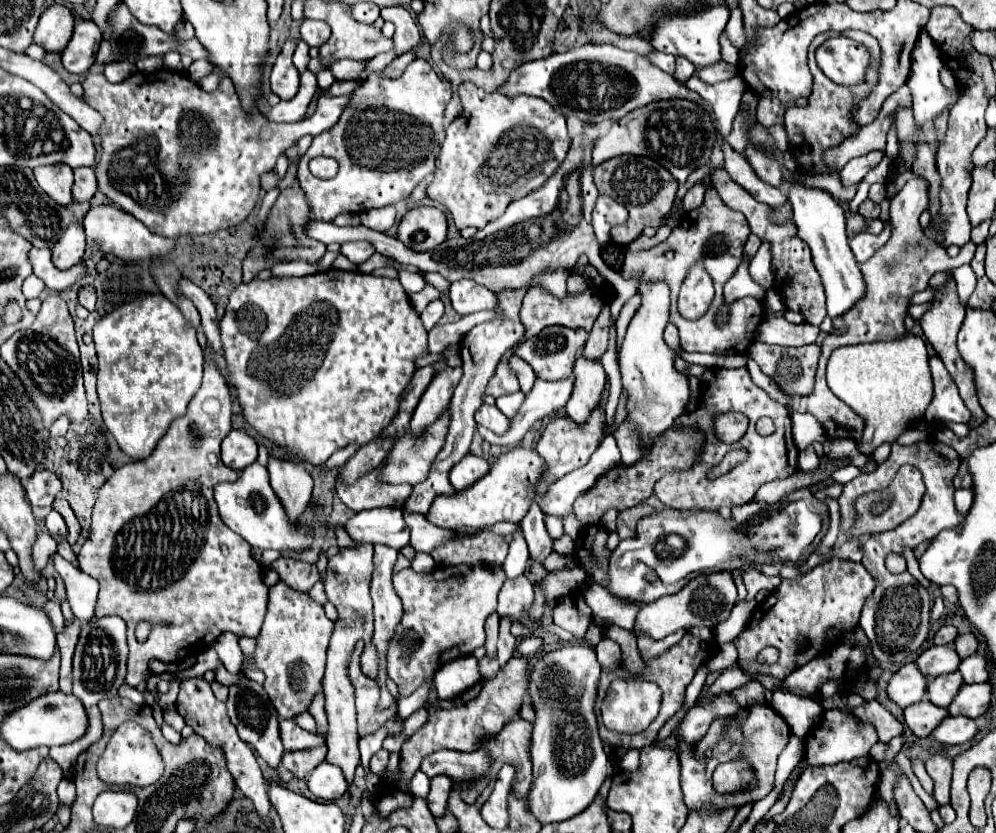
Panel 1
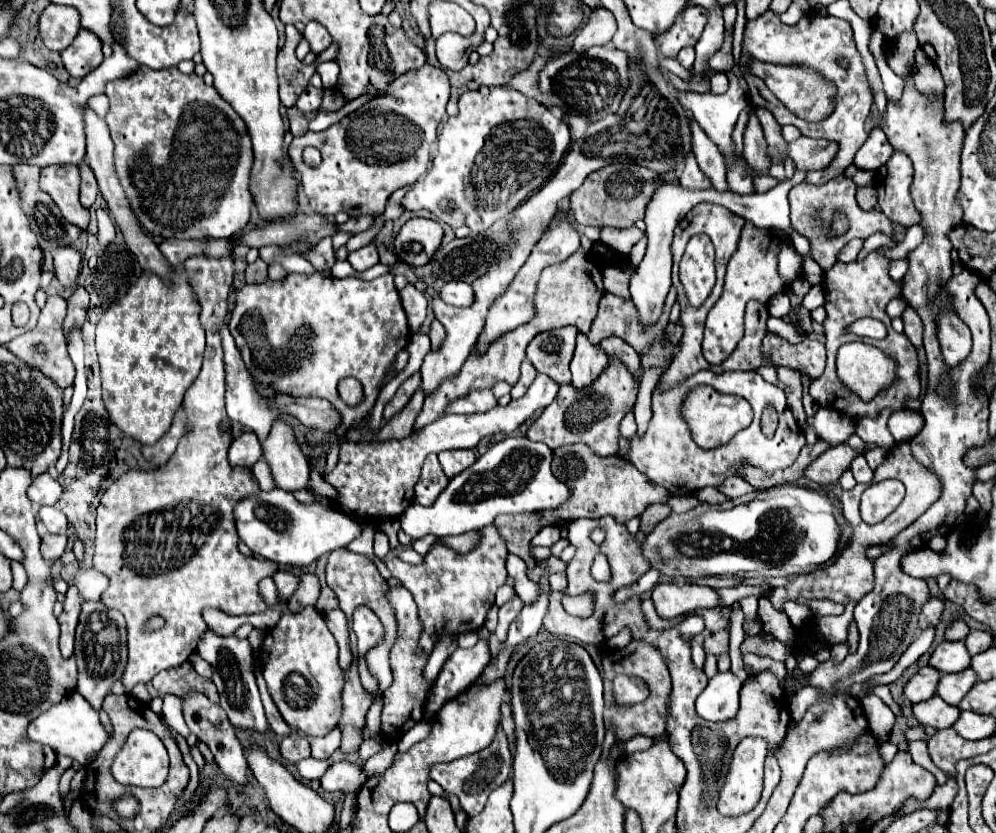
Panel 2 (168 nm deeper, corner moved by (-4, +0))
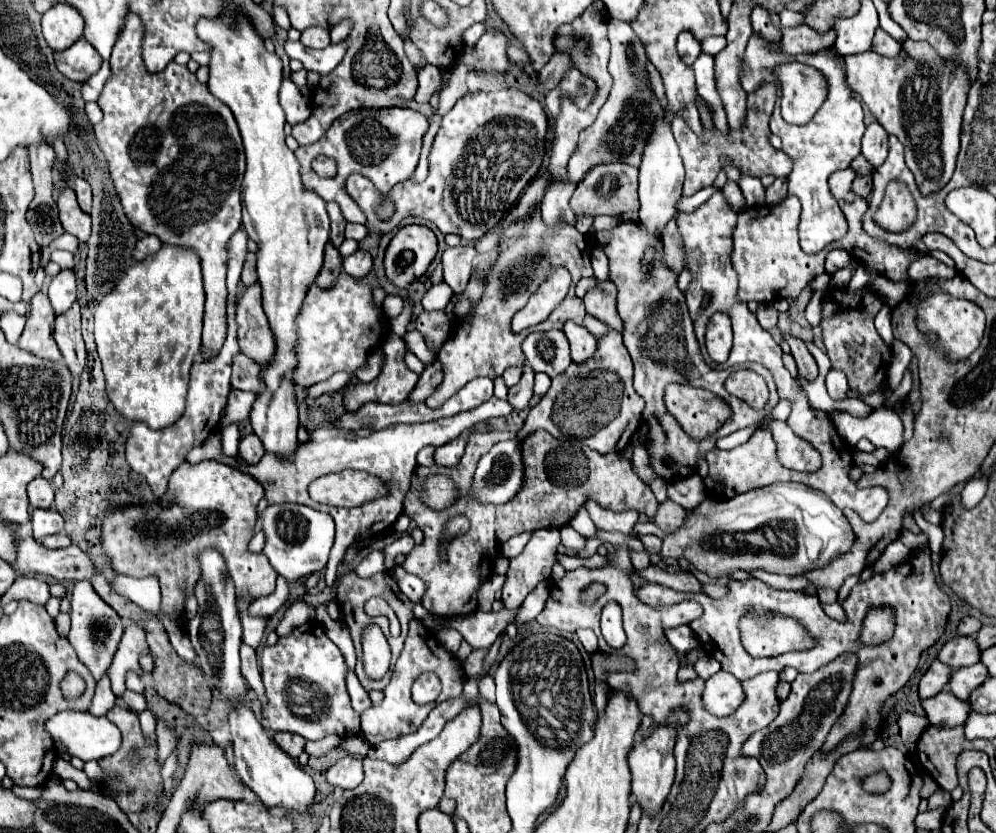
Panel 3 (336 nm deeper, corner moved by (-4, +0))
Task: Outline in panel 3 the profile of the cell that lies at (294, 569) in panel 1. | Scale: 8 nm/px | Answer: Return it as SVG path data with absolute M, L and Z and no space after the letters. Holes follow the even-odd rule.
M297 601L297 603L293 603L293 605L287 609L285 617L281 619L281 623L277 625L275 631L277 631L279 637L287 637L293 629L297 629L299 625L303 625L303 623L309 621L309 619L315 619L315 609L309 607L309 605L305 605L303 601Z

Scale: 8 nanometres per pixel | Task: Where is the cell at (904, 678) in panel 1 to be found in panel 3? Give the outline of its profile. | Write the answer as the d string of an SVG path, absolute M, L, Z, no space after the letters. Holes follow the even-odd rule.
M935 659L931 663L931 667L927 669L927 673L919 681L919 697L929 699L929 697L941 693L945 689L945 685L949 683L951 673L953 673L953 669L949 665Z

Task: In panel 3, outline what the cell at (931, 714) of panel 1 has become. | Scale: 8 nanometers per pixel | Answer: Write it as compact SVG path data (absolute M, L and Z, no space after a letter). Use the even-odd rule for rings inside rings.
M941 691L931 699L923 701L923 709L931 725L957 727L963 725L971 713L969 701L957 699L951 691Z

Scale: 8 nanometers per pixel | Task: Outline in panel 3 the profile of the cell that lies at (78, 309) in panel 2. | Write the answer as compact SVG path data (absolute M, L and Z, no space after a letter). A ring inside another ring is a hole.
M73 303L73 307L59 315L55 319L55 341L59 345L59 351L69 367L69 371L77 377L81 375L85 363L87 363L87 351L81 337L81 315L79 315L79 303Z

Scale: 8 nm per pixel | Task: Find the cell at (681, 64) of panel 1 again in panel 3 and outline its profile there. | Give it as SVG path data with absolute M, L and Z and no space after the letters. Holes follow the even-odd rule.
M681 33L681 37L677 39L677 51L679 51L679 57L687 63L687 65L693 65L695 59L701 55L701 43L689 33Z

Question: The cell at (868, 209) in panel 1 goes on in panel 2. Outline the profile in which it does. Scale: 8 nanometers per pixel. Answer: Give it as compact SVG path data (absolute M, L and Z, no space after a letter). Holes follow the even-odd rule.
M859 187L857 189L857 203L865 211L875 209L875 205L877 205L877 191L875 191L875 187Z

